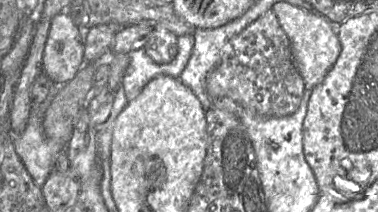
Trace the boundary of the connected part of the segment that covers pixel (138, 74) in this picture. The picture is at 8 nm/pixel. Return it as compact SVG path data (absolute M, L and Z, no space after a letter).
M192 35L178 36L178 54L167 64L156 63L140 48L128 53L129 64L122 79L125 96L130 101L135 99L142 89L155 77L160 75L179 78L192 54L194 39Z

